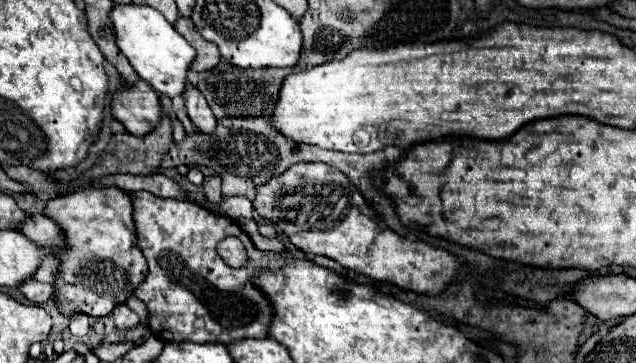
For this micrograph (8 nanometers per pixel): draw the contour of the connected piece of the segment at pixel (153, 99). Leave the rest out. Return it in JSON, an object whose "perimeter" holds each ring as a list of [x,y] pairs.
{"perimeter":[[[144,82],[124,84],[112,96],[112,116],[124,124],[124,128],[134,136],[144,136],[150,132],[162,116],[158,94]]]}

